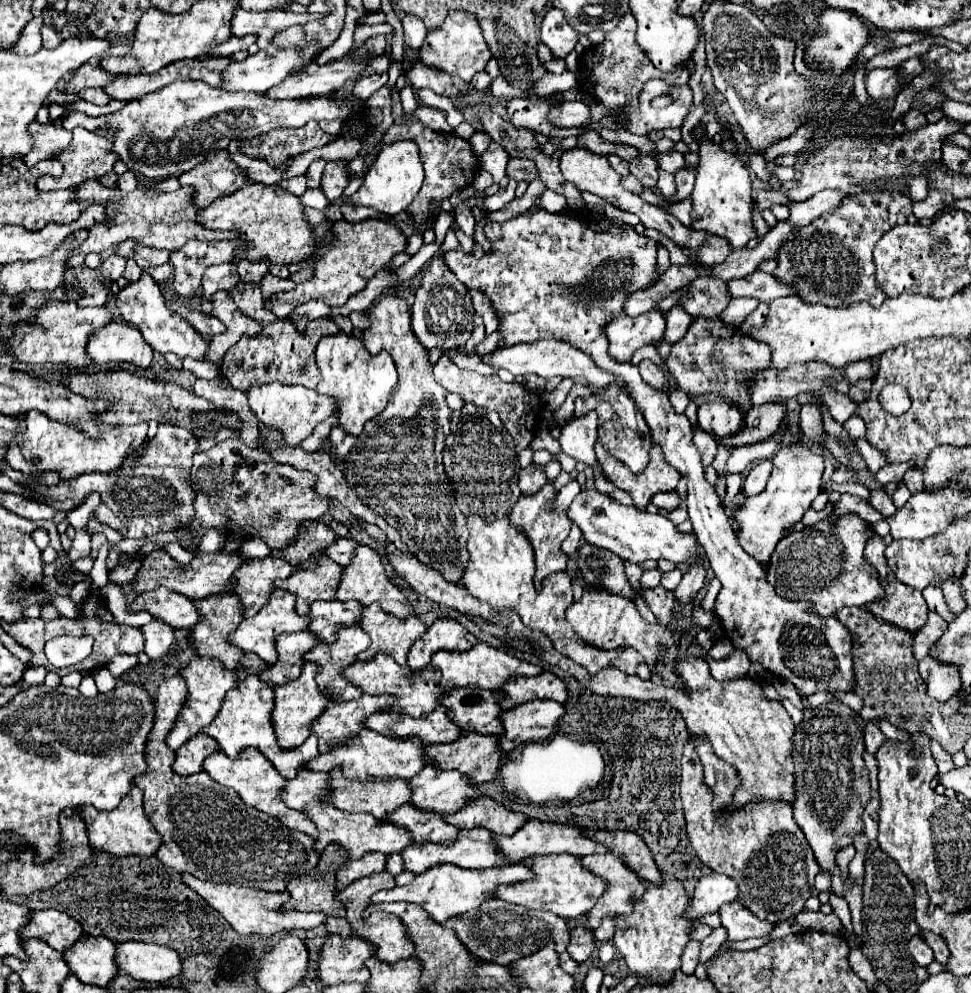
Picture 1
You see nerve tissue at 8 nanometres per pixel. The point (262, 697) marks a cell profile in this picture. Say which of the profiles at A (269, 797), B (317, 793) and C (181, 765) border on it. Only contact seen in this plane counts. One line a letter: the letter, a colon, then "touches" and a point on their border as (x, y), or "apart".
A: touches (258, 751)
B: touches (295, 775)
C: touches (213, 738)

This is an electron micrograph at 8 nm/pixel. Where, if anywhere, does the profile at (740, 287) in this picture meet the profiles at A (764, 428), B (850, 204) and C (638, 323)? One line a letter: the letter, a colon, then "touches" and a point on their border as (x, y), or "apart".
A: apart
B: touches (783, 283)
C: apart

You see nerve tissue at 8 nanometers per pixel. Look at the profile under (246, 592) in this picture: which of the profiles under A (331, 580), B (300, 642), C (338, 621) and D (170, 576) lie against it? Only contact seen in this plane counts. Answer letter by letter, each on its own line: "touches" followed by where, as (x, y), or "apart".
A: touches (283, 578)
B: apart
C: apart
D: touches (236, 570)

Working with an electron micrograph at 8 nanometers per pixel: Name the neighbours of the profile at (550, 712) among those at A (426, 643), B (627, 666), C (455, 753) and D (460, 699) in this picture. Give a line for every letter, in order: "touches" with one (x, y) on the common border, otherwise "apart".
A: apart
B: apart
C: touches (499, 747)
D: touches (501, 724)

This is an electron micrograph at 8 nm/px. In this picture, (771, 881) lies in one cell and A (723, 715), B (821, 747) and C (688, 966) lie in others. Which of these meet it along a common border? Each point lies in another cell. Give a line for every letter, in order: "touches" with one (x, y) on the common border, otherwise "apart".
A: touches (765, 800)
B: touches (805, 838)
C: apart

